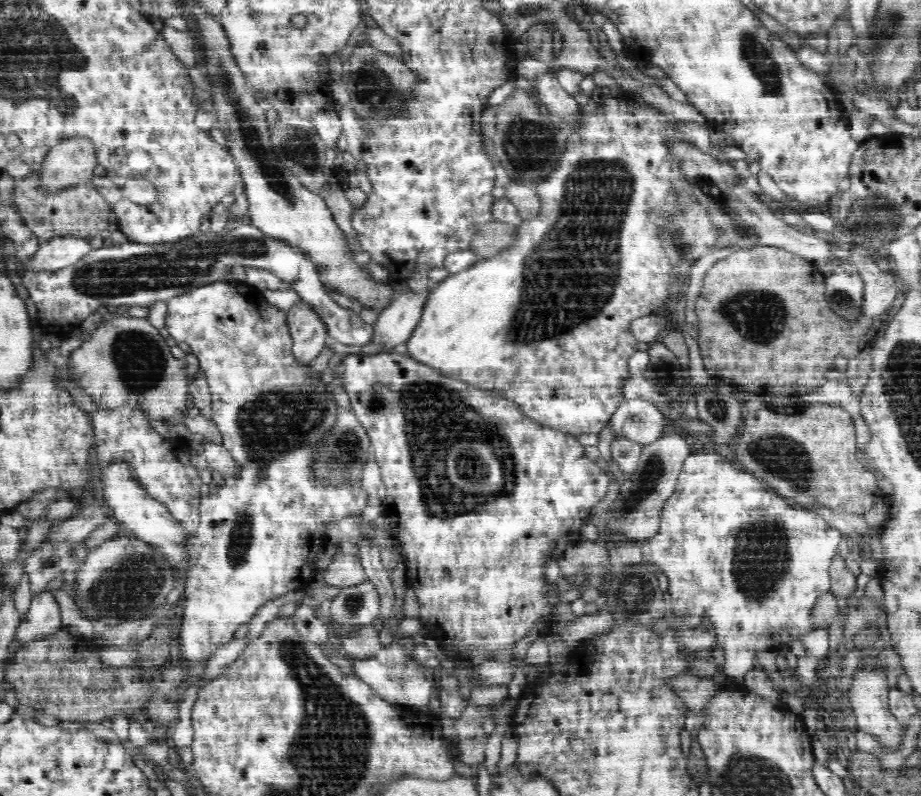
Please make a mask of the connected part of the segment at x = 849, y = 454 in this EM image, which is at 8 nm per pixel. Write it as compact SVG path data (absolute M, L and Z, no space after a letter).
M802 404L798 406L796 412L792 412L792 410L794 410L794 407L784 407L784 414L778 414L778 412L774 412L774 410L768 410L767 406L766 410L756 410L756 412L747 411L747 414L744 414L743 418L742 431L739 433L740 440L738 440L736 448L734 448L734 460L740 460L740 462L742 462L742 464L737 465L739 465L740 468L744 466L744 470L752 472L756 478L762 478L762 480L764 480L764 485L768 486L768 489L772 488L772 490L776 490L780 496L784 496L789 502L798 502L798 504L802 504L805 509L810 509L812 506L825 506L830 510L840 510L861 515L864 514L864 512L868 512L868 510L872 510L874 504L880 502L880 500L884 498L884 493L878 489L878 482L876 481L874 471L866 466L866 463L858 452L856 431L852 415L840 406L830 406L828 404Z

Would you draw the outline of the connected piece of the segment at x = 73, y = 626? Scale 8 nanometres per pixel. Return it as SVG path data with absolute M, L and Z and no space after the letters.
M54 590L52 592L58 607L60 607L60 622L63 628L78 638L90 639L94 636L91 620L82 616L80 610L76 608L73 596L64 590Z

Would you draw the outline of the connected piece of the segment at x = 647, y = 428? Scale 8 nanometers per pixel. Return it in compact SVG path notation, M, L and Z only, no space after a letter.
M625 399L610 416L614 438L626 437L642 446L656 442L663 434L662 428L669 423L670 413L644 399Z

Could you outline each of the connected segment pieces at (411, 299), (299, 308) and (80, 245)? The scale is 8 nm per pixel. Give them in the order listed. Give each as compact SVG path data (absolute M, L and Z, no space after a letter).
M403 289L393 304L380 311L374 328L374 341L371 346L402 349L416 326L420 323L421 314L428 297L406 292Z
M300 300L287 313L288 329L293 338L293 352L300 361L314 360L329 342L329 328L316 309Z
M58 236L40 242L38 250L31 256L32 260L26 262L26 271L58 271L77 264L93 249L88 240L76 236Z

